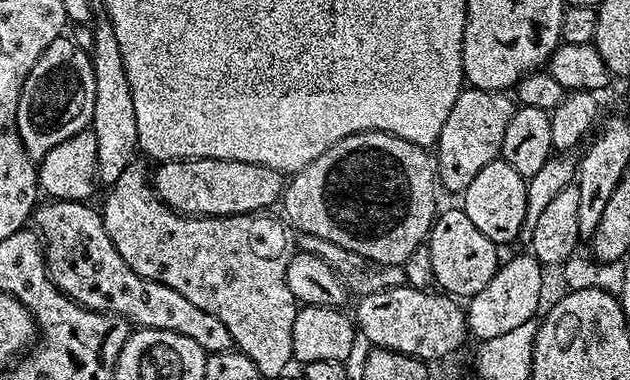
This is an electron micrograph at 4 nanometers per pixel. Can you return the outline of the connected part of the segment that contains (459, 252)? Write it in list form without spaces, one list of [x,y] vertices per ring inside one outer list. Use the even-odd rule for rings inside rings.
[[[460,206],[442,210],[429,228],[427,246],[431,253],[431,269],[435,269],[435,283],[442,292],[453,297],[471,297],[495,277],[499,266],[498,244],[475,229],[471,217]],[[441,286],[441,287],[440,287]]]

